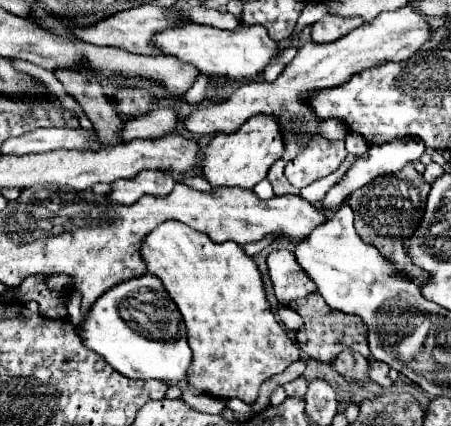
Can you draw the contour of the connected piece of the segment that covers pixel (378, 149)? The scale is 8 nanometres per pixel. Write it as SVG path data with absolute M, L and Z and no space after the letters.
M400 138L400 140L394 140L394 142L380 144L380 146L370 146L370 152L366 152L362 158L358 158L358 160L346 170L346 174L326 192L324 200L320 202L320 208L322 208L322 210L338 210L338 208L342 206L342 202L344 202L354 190L358 190L358 188L362 188L364 184L372 182L376 176L392 174L392 172L400 170L404 164L418 160L424 152L426 152L426 146L420 142L420 138Z

